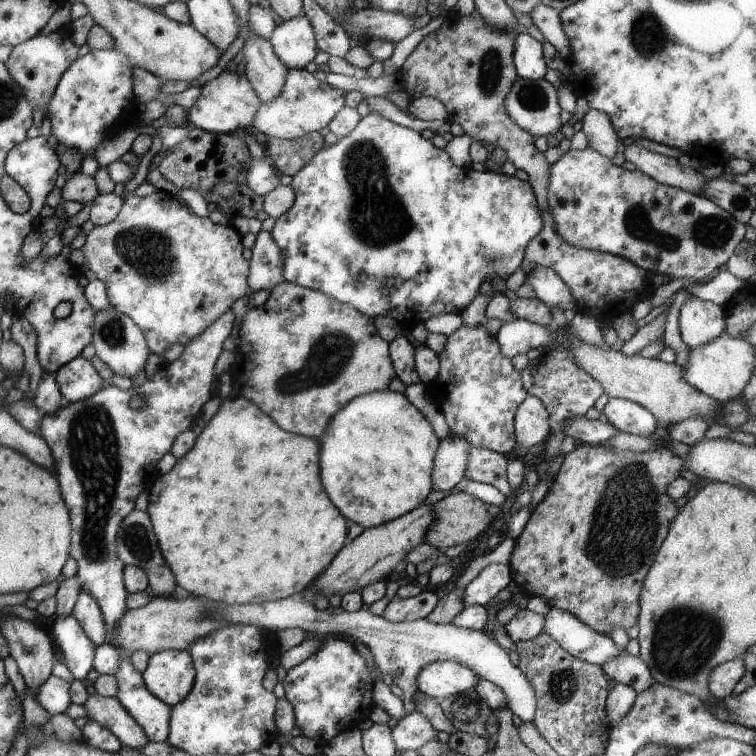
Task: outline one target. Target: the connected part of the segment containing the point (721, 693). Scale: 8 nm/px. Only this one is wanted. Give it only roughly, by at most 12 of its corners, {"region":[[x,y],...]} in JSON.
{"region":[[744,658],[716,666],[708,690],[717,700],[731,695],[746,674]]}

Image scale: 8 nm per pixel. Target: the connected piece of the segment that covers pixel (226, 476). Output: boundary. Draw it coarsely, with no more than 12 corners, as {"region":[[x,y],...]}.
{"region":[[235,393],[149,490],[178,586],[260,604],[345,546],[318,442]]}

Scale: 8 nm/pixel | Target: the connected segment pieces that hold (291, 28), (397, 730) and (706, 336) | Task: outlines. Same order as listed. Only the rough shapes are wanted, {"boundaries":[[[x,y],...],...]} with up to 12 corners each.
{"boundaries":[[[308,16],[276,25],[269,41],[288,70],[318,52]],[[418,710],[391,732],[400,751],[418,750],[438,734]],[[691,294],[679,329],[691,349],[728,329],[725,308]]]}

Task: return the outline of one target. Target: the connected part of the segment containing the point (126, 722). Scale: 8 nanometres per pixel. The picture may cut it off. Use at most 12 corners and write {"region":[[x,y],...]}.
{"region":[[90,694],[88,718],[123,746],[149,743],[142,726],[116,697]]}

